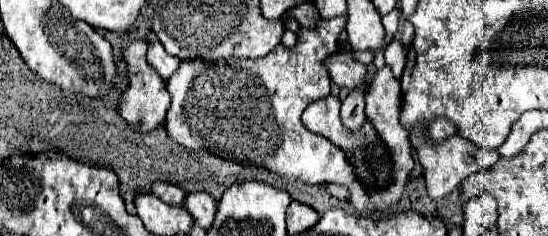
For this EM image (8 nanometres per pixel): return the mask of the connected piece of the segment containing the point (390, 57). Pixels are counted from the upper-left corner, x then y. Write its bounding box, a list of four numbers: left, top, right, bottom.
[385,41,407,79]

